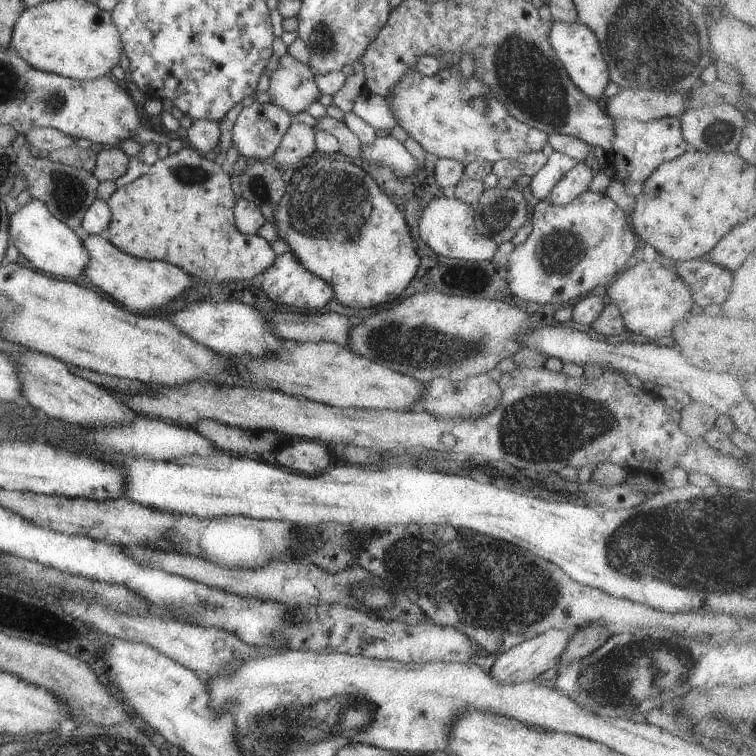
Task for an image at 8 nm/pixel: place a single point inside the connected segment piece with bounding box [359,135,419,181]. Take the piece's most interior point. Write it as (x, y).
(387, 151)

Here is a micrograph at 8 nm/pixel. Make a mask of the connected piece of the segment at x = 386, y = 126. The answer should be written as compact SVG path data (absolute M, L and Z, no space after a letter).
M371 94L369 98L365 96L356 106L355 114L375 129L390 131L396 124L399 124L388 100L380 95Z

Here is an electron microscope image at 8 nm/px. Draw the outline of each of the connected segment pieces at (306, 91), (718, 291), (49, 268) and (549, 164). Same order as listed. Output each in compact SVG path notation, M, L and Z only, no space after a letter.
M288 53L281 57L269 80L267 93L272 96L272 103L289 112L292 118L322 95L314 70Z
M690 259L675 262L674 271L694 291L694 301L705 310L711 304L721 304L729 296L733 285L733 272L712 261Z
M32 199L11 214L9 234L14 238L12 246L32 262L36 270L53 277L68 280L78 278L88 264L89 252L85 249L81 232L72 230L52 216L41 200Z
M554 151L541 170L533 176L530 186L527 188L527 193L532 194L537 201L542 201L548 196L551 188L576 163L576 159L570 158L561 152Z

